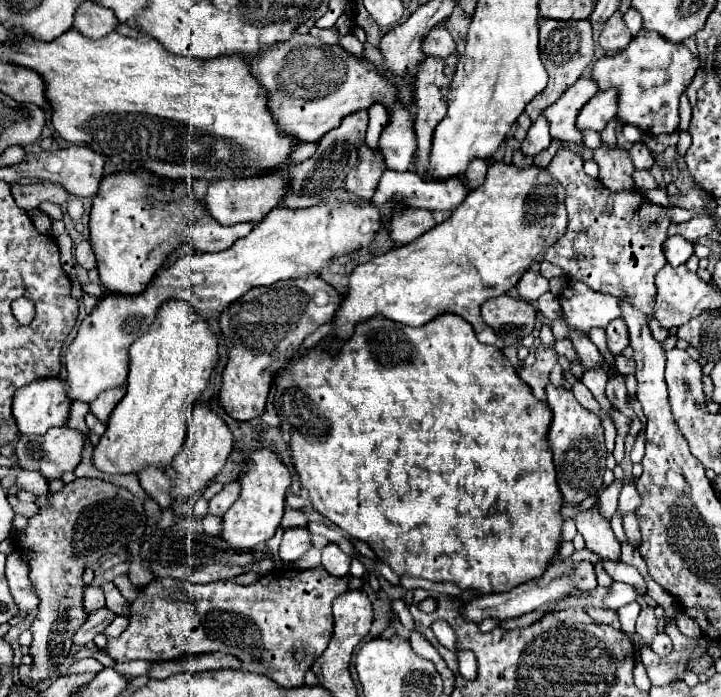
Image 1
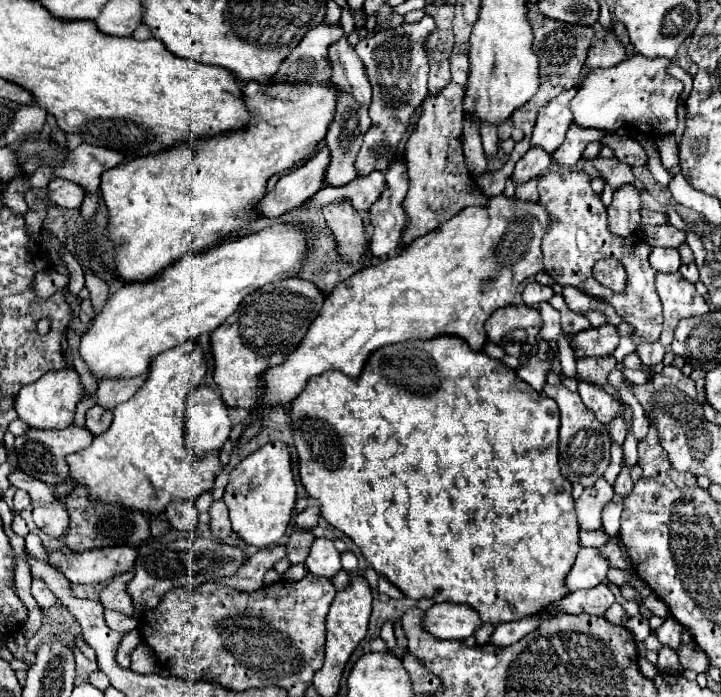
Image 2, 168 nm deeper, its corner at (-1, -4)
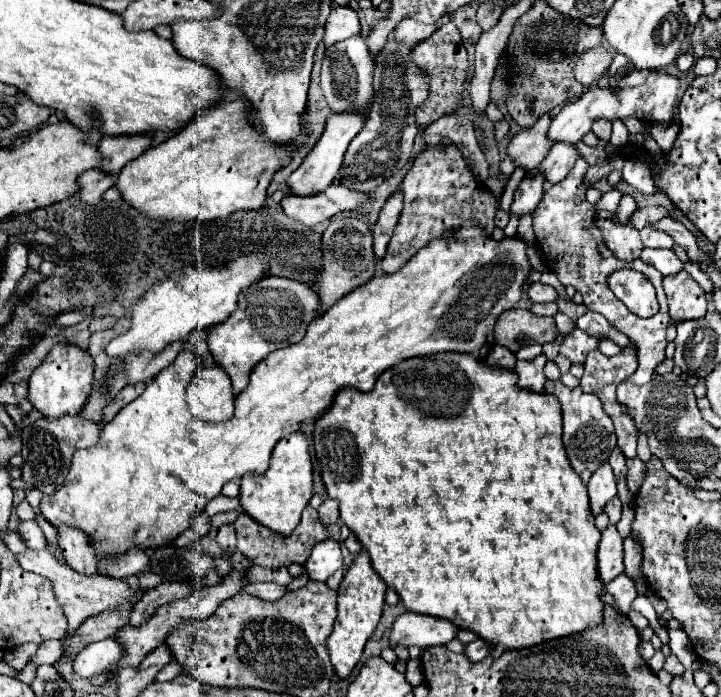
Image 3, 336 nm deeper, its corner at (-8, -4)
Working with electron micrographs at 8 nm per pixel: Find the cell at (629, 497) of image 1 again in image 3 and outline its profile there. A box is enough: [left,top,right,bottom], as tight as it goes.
[605,496,621,524]

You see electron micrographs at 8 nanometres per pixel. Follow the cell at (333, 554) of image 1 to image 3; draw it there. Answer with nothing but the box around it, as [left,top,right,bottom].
[303,540,343,582]

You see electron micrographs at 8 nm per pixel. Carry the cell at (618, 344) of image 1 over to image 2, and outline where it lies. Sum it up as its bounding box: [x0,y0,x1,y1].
[572,326,620,358]

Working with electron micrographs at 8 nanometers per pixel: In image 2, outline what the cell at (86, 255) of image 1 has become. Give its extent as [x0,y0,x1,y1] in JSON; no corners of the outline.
[86,276,108,312]

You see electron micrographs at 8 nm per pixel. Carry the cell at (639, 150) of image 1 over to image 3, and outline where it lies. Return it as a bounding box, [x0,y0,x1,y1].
[593,118,611,140]

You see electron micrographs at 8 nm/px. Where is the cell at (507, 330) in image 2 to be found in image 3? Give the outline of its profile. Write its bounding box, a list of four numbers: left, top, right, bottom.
[495,310,557,352]

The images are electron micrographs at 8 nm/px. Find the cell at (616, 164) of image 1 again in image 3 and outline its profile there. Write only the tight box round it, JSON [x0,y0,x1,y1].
[601,224,643,262]

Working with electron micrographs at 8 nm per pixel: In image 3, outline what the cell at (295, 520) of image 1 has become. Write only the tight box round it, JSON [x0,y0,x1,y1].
[319,500,339,524]

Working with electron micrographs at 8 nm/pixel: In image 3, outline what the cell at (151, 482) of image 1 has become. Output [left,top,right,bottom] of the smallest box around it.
[193,512,211,538]

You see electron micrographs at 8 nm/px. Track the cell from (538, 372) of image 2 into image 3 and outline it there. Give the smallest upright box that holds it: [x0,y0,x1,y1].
[515,356,547,392]

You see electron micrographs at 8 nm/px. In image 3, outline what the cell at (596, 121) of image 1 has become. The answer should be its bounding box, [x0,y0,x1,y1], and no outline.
[527,144,579,184]

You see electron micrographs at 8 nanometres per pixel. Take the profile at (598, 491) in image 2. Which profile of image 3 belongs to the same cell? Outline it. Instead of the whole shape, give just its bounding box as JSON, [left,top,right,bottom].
[587,462,617,514]

